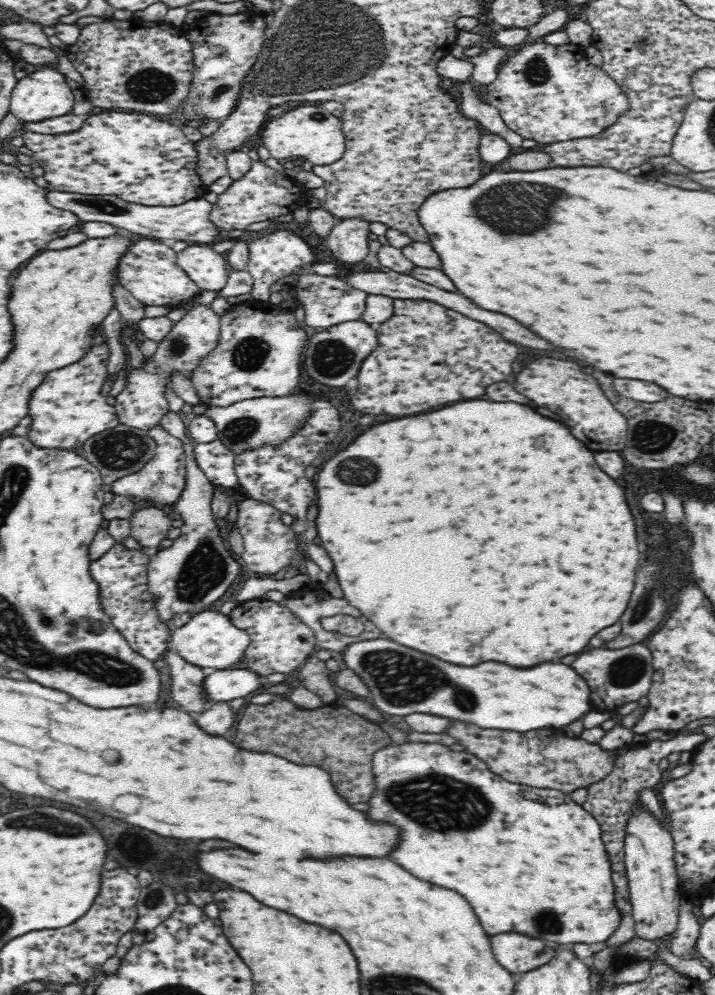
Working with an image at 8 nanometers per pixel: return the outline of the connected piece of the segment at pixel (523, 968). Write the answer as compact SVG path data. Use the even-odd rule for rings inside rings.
M516 932L496 934L492 938L495 959L517 977L550 962L555 953L553 945Z

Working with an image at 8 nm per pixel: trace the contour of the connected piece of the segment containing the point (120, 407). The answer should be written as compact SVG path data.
M194 304L191 310L173 325L172 331L159 343L157 352L151 358L147 358L142 368L128 368L124 373L127 385L125 390L115 397L114 404L118 422L147 431L158 425L160 419L170 411L165 392L166 388L172 388L171 374L180 371L189 378L192 370L202 360L202 356L210 354L214 347L218 346L220 332L221 316L211 305Z

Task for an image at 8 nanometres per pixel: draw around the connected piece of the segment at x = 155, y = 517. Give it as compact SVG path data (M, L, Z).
M146 507L135 510L129 518L131 536L146 548L156 548L167 538L167 532L172 528L172 519L157 507Z

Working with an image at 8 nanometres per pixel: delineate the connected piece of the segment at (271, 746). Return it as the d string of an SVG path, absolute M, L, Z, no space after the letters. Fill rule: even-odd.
M279 696L267 705L250 704L244 710L242 718L234 726L233 733L236 734L236 744L244 750L252 752L270 752L282 758L288 758L290 762L296 764L318 765L326 769L332 780L344 784L340 786L338 792L352 796L352 802L368 802L370 796L375 791L375 780L372 772L373 754L383 746L390 744L390 735L386 733L378 724L352 712L342 704L328 704L316 709L300 709L289 699L280 699Z

